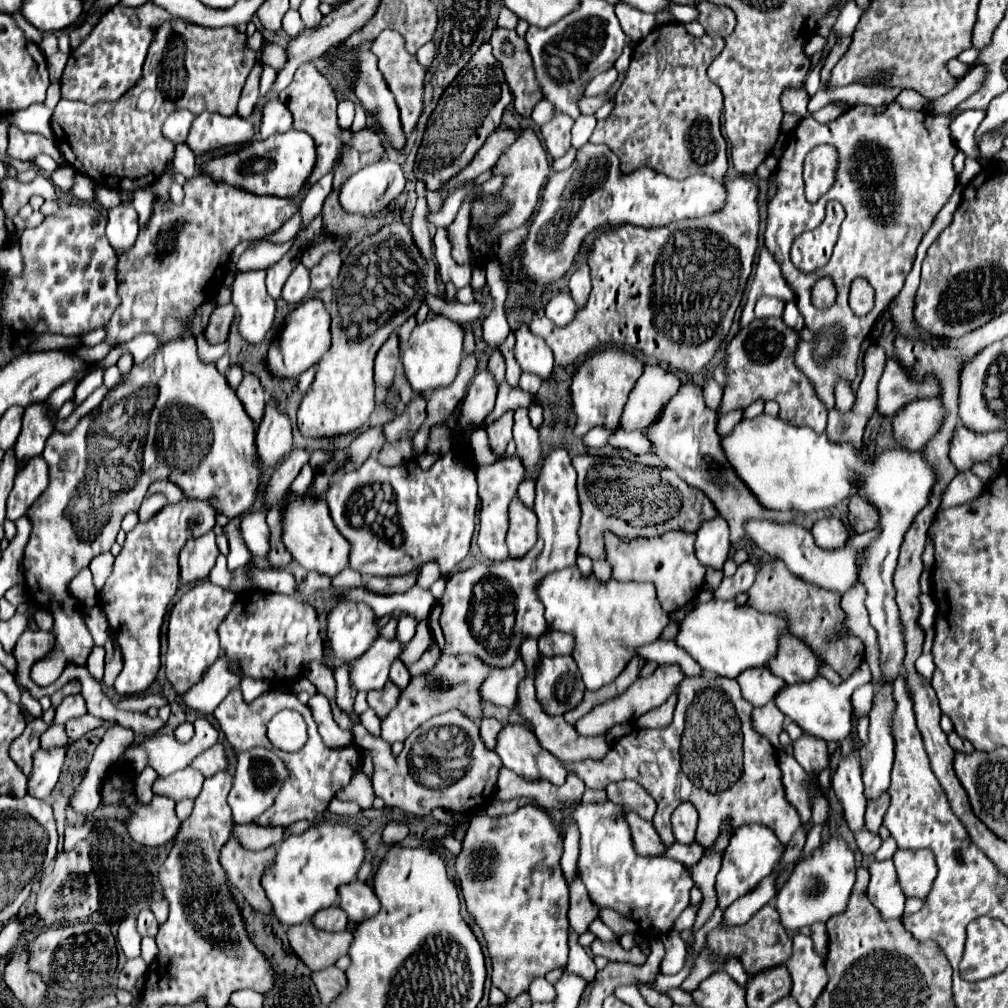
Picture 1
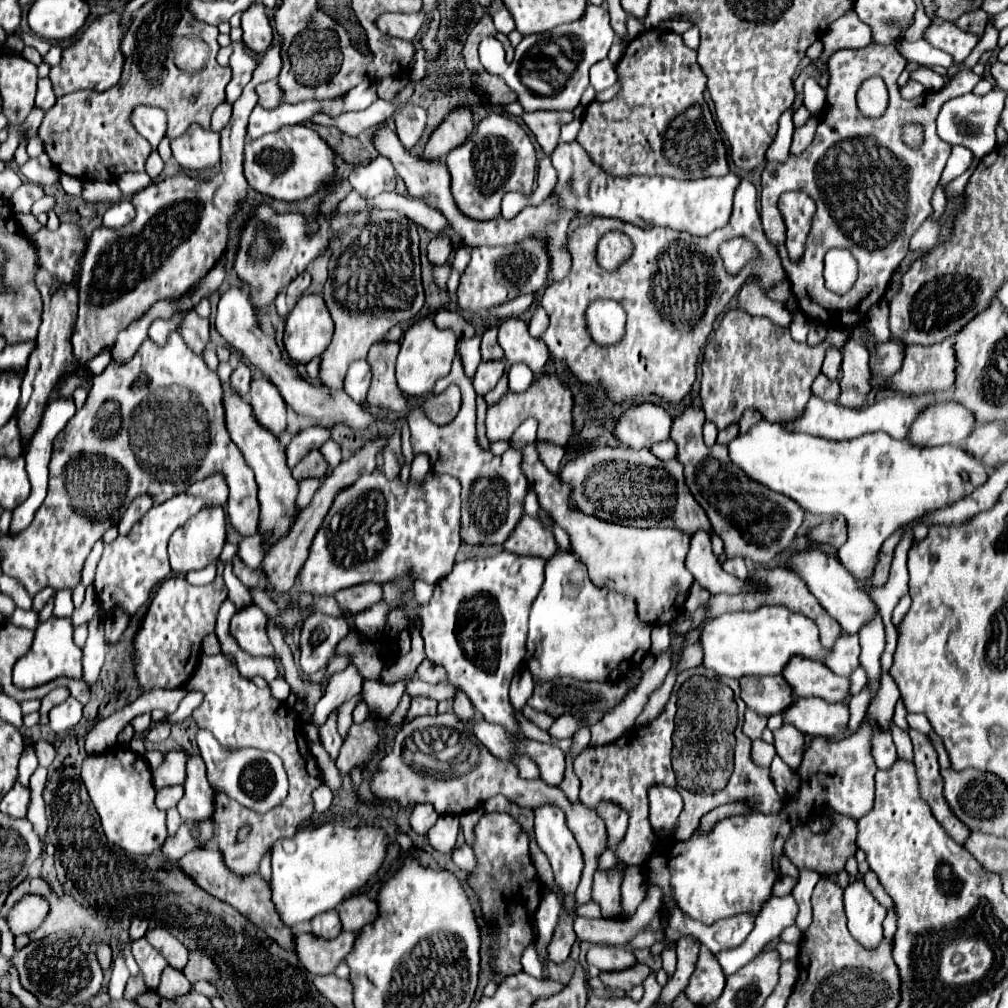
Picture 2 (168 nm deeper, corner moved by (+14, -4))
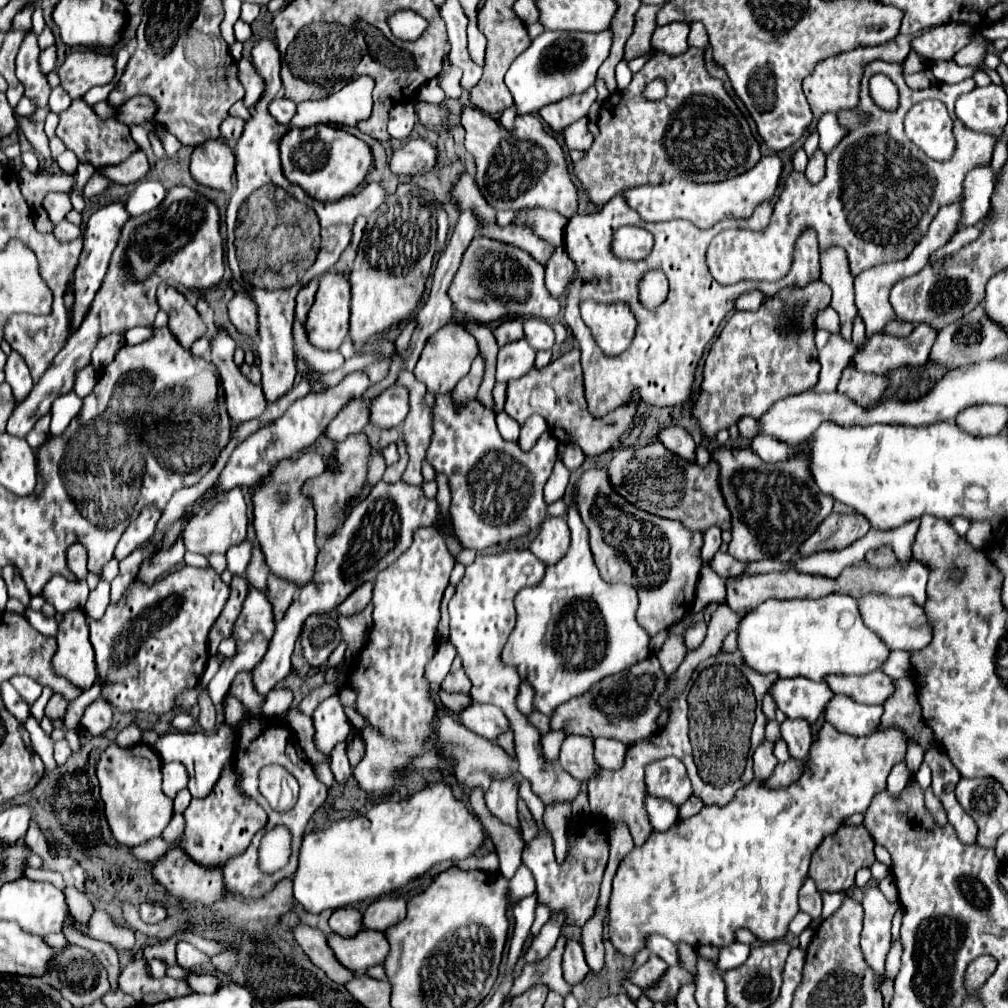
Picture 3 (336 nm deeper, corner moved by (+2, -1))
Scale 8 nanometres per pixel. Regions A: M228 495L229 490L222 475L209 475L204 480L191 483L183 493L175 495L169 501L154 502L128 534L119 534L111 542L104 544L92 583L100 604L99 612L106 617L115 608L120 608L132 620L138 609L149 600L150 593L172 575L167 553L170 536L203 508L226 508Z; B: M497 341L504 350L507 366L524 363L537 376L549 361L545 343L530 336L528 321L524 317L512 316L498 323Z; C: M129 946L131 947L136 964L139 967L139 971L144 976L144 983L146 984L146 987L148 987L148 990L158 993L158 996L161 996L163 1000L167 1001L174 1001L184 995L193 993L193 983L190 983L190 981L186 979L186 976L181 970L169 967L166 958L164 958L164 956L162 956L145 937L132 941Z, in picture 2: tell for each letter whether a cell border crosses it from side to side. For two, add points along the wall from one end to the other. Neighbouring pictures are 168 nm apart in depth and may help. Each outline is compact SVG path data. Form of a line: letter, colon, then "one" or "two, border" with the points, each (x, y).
A: one
B: one
C: two, border (168, 967), (160, 973), (156, 991)

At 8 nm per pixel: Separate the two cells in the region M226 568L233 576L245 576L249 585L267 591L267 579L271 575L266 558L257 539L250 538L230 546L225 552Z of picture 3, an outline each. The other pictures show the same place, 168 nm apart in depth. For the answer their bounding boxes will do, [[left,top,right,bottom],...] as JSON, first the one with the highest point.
[[245,536,271,593],[225,540,251,576]]

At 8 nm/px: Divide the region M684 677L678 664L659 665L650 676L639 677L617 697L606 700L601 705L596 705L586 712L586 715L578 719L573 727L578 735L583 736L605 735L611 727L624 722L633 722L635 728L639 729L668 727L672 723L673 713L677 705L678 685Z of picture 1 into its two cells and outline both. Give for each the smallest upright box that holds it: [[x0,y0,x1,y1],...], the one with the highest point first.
[[573,664,684,736],[635,691,678,729]]

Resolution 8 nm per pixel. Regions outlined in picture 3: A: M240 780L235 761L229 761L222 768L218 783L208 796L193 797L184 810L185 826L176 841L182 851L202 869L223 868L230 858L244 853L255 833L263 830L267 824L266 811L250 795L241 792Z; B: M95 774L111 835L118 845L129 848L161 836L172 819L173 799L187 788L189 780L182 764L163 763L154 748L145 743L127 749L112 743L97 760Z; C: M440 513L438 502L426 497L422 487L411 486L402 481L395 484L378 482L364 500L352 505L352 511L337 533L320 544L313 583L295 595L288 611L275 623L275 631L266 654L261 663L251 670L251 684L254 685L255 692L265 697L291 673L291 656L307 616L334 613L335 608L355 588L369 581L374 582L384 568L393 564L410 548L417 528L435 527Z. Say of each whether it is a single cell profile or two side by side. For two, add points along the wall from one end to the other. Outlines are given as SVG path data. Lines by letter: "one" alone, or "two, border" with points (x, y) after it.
A: one
B: two, border (162, 762), (160, 764), (162, 790), (172, 799)
C: one

